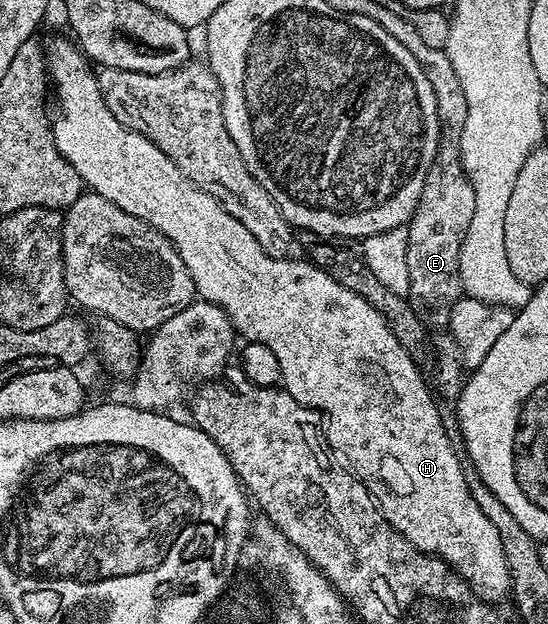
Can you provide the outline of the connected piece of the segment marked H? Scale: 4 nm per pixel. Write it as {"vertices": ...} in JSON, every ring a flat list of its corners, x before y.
{"vertices":[[71,37,50,39,48,47,45,45,42,53,48,68,48,76,51,89,54,91,54,98,56,94,56,118,54,114,50,122,52,140,60,155,72,165,74,172,78,172,81,183,91,193,110,200,110,204,118,204,118,208,122,208,122,212,130,212,142,219,146,224,150,224,158,232,162,232,162,236,166,236,172,241,178,256,182,256,182,264,186,264,186,272,190,272,190,276,194,280,194,288,197,295,203,301,222,308,229,320,232,321,233,330,236,331,241,339,244,338,248,342,261,342,270,348,270,352,274,352,274,357,278,360,280,381,283,389,287,390,290,396,294,396,294,400,298,400,298,404,309,406,322,416,324,435,328,438,328,445,343,459,348,469,363,482,365,488,376,499,376,504,384,514,384,519,406,541,414,544,417,550,421,550,423,554,432,554,435,558,442,559,447,566,451,566,456,573,461,574,468,582,468,585,481,598,485,600,500,600,496,598,502,597,504,593,504,596,507,595,510,590,511,578,507,570,506,555,502,550,502,541,498,534,498,529,494,528,489,517,478,508,478,504,471,498,470,488,468,487,469,475,467,473,464,474,465,463,462,461,457,447,452,446,450,440,446,440,446,428,442,428,442,416,438,416,438,408,436,407,437,399,434,397,429,383,428,386,424,383,424,378,420,375,420,372,422,372,421,367,416,365,408,354,408,350,399,343,399,338,389,328,388,322,383,318,382,314,373,305,368,304,366,300,358,296,357,293,352,292,349,288,344,288,342,284,338,284,338,281,334,280,333,276,321,270,311,260,296,262,297,259,295,257,275,258,267,254,254,240,254,236,250,236,250,232,246,232,246,228,242,228,242,224,238,220,234,220,234,216,230,216,230,212,226,212,222,208,222,204,218,204,218,200,214,200,214,196,199,190,173,164,170,156,166,156,166,152,162,152,162,148,158,148,153,142,146,140,144,134,126,129,116,119,114,112,110,112,110,108,106,108,104,91,100,88,97,71,94,69,93,63,84,55,83,50,74,44]]}

